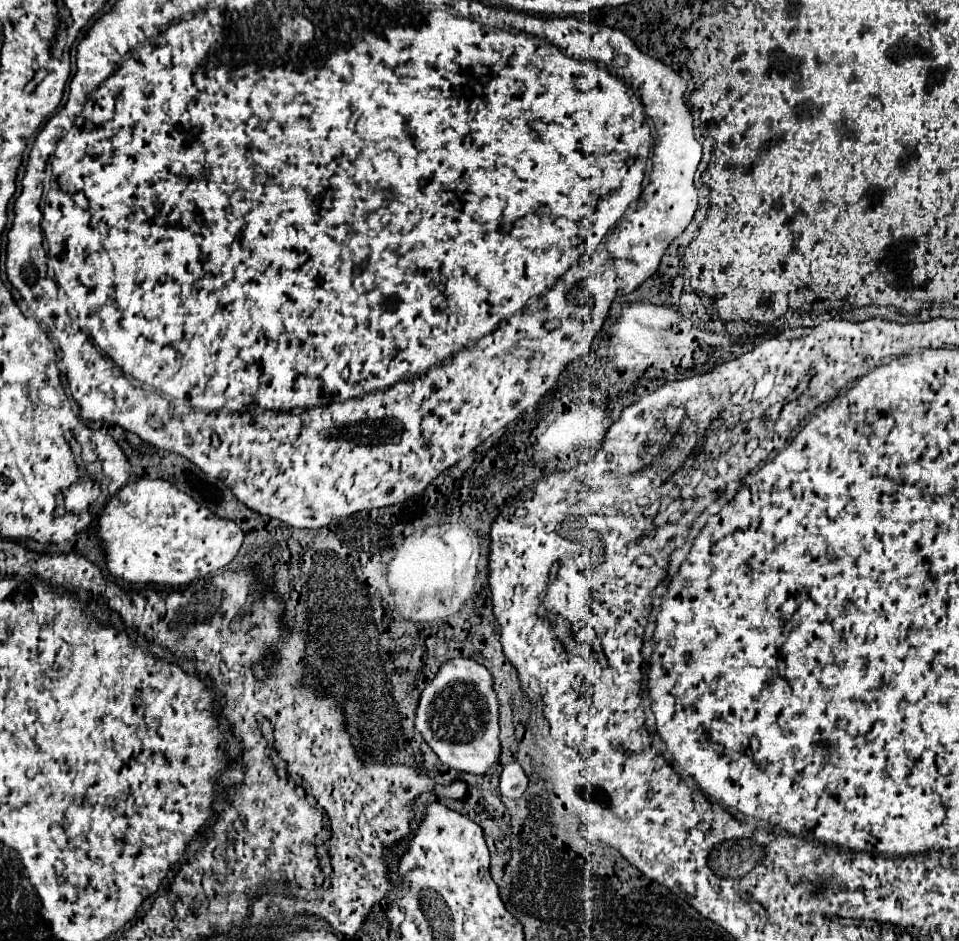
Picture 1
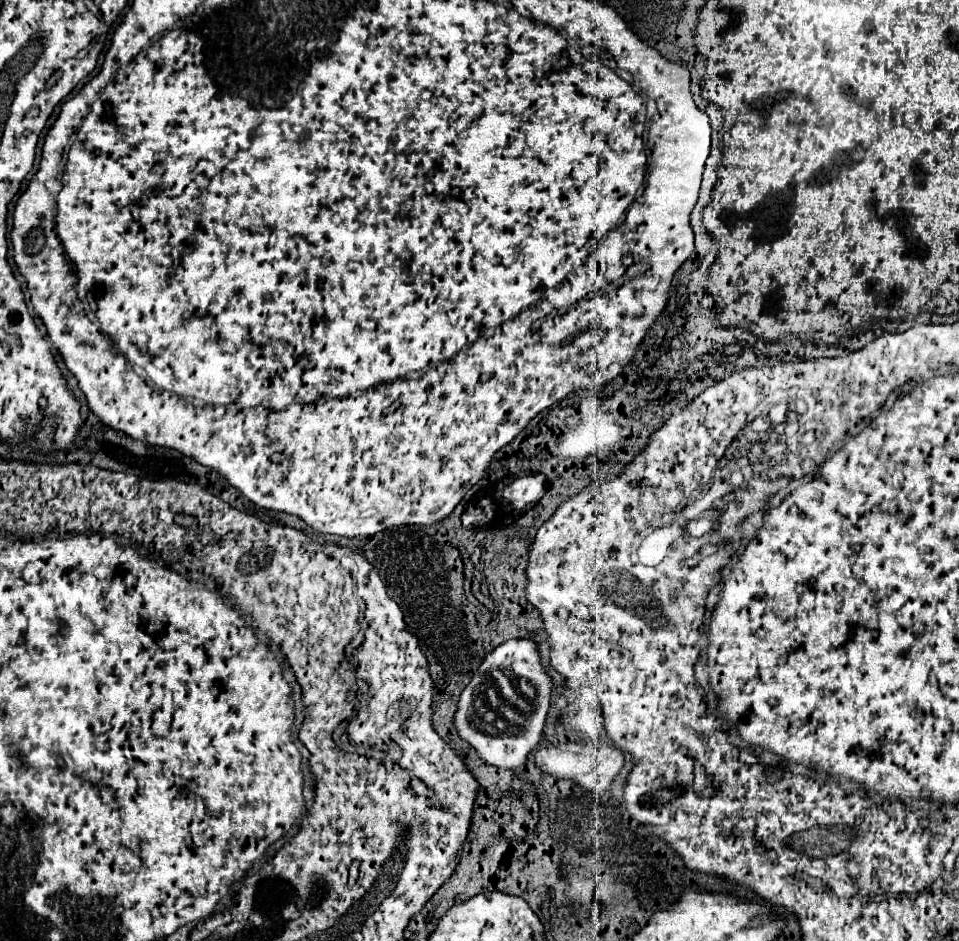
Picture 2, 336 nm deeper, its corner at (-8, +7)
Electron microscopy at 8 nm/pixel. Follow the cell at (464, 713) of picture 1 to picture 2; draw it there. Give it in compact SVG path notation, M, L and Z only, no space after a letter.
M532 638L508 640L484 658L478 672L464 688L456 712L456 730L464 742L476 748L482 762L494 764L498 768L520 768L526 764L528 754L544 740L544 724L550 710L550 690L552 676L542 666L538 644Z

